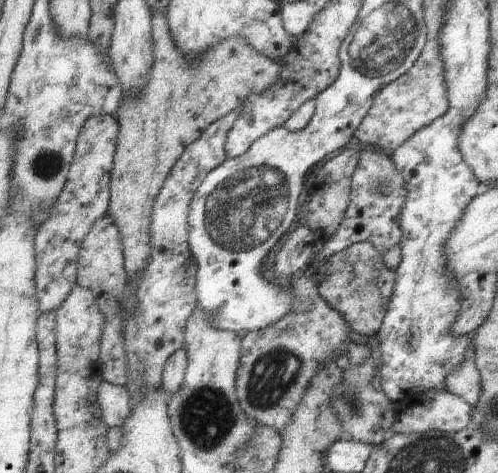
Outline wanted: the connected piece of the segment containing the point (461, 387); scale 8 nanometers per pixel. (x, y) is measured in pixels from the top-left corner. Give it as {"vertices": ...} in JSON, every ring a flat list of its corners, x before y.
{"vertices":[[472,341,466,355,468,359,452,376,448,377,446,382,447,391,465,398,465,401,468,401,473,407,477,405,481,395,481,374,477,367,475,355,475,346]]}

